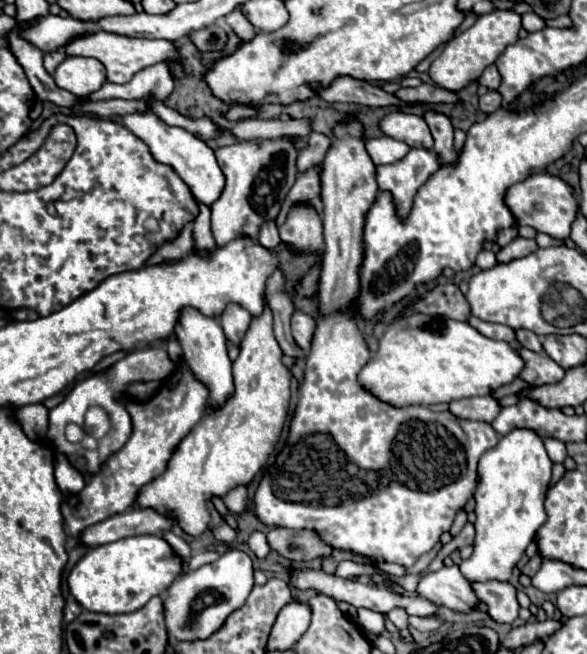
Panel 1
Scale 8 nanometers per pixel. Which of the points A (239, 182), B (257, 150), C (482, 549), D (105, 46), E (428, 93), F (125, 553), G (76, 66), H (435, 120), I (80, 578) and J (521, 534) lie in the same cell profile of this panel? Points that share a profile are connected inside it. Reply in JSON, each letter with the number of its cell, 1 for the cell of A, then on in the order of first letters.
{"A":1,"B":1,"C":2,"D":3,"E":4,"F":5,"G":6,"H":7,"I":5,"J":2}

